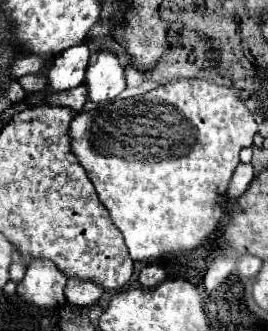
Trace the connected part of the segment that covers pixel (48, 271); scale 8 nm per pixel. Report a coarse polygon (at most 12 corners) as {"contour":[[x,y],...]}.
{"contour":[[32,262],[16,292],[34,306],[66,302],[66,278]]}

